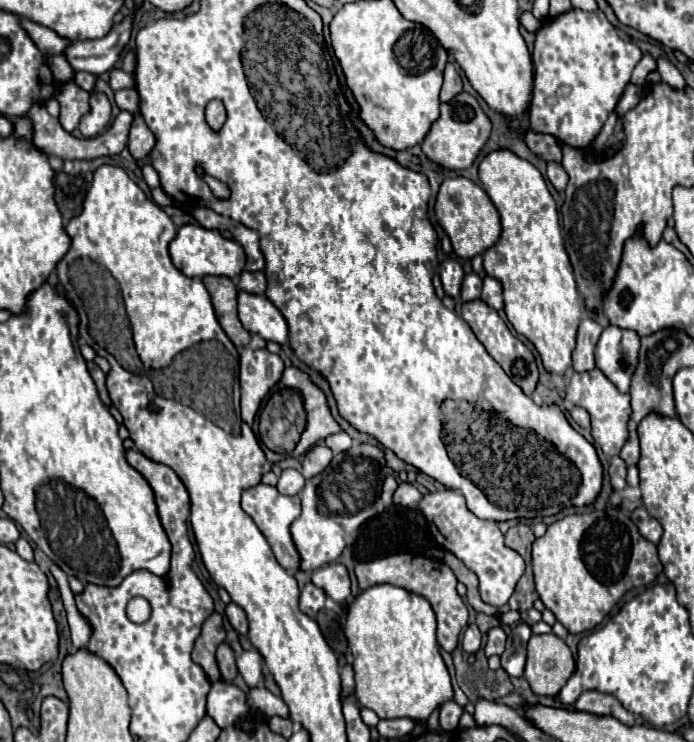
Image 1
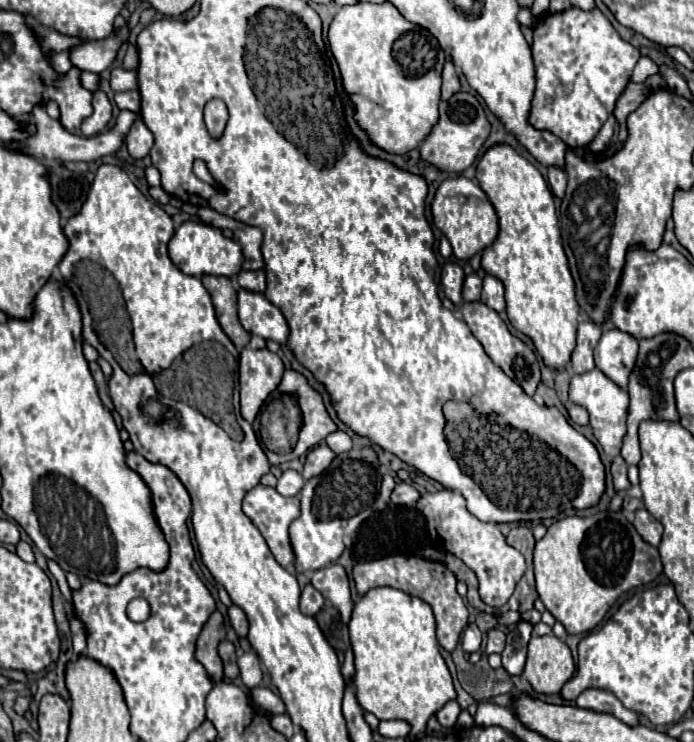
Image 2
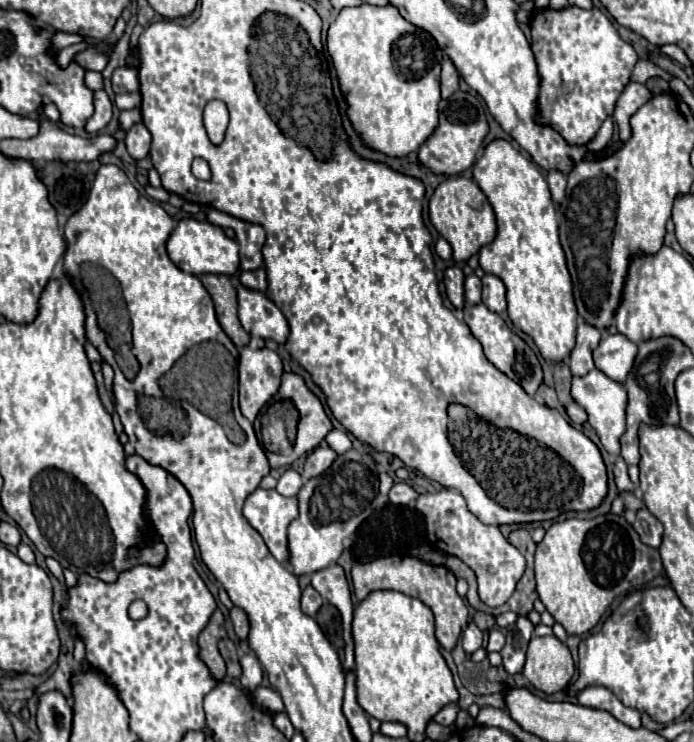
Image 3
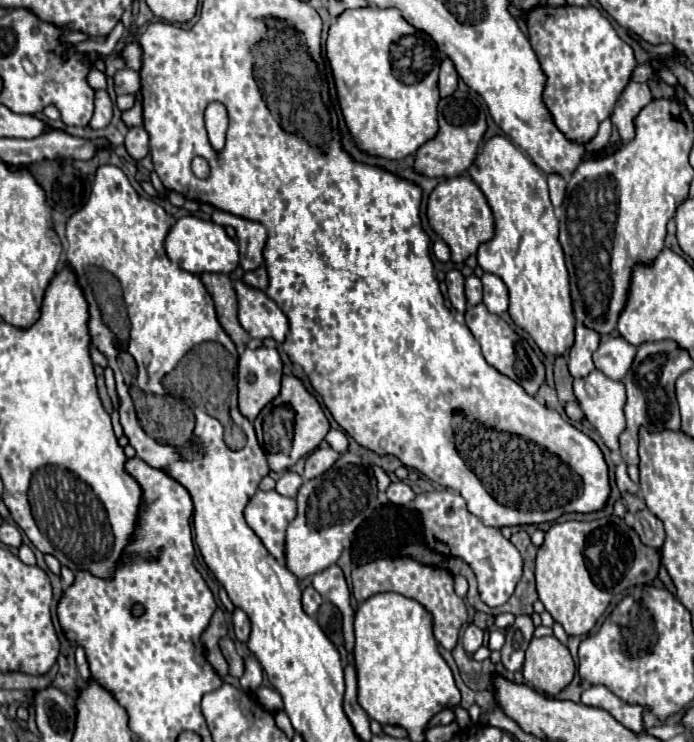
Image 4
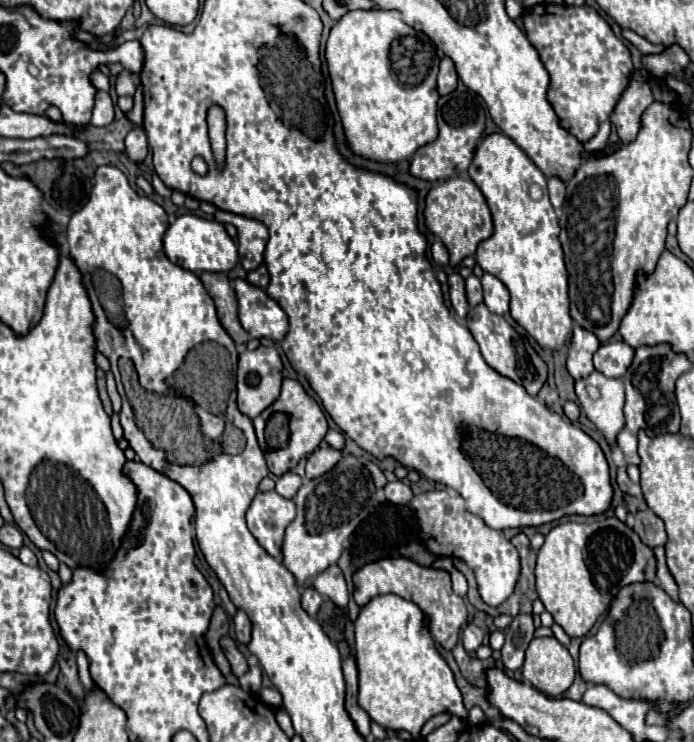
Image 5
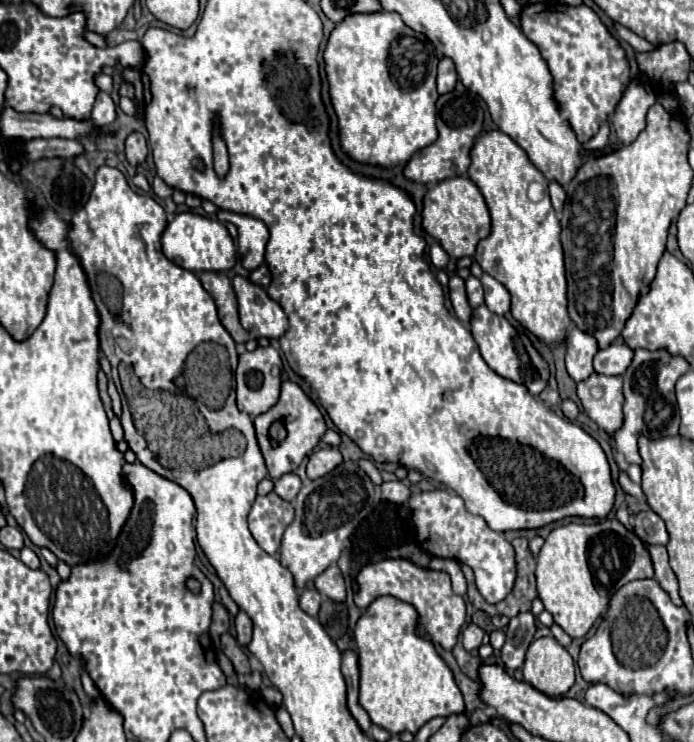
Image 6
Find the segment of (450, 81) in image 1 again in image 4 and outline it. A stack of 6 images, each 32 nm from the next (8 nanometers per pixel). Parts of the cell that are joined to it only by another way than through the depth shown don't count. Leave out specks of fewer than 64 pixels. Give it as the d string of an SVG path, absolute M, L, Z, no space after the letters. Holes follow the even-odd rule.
M446 58L442 62L442 66L440 66L440 82L438 82L438 86L440 86L442 98L454 94L454 90L458 88L458 72L456 72L456 68L454 68L450 58Z

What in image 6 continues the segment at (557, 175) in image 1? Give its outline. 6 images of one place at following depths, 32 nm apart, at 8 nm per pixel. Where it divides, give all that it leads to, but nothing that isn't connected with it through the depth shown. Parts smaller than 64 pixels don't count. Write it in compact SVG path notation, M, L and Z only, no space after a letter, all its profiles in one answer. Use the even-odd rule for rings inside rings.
M550 182L550 200L552 200L554 210L560 212L562 210L562 204L566 200L566 192L564 192L564 188L558 182Z

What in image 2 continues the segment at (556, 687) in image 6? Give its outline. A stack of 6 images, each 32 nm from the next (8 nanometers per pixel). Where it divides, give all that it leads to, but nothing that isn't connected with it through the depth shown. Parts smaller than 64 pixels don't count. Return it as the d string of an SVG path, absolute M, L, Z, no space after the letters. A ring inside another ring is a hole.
M532 636L528 642L528 660L524 678L538 694L556 694L574 674L574 660L570 648L550 636Z

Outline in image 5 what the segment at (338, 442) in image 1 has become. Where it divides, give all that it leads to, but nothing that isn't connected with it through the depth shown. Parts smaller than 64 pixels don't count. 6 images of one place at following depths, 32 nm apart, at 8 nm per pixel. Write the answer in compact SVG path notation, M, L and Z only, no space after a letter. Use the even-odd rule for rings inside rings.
M328 430L328 434L326 434L326 438L324 438L324 442L326 444L330 444L334 450L338 450L338 452L342 452L344 450L344 434L340 432L340 430Z

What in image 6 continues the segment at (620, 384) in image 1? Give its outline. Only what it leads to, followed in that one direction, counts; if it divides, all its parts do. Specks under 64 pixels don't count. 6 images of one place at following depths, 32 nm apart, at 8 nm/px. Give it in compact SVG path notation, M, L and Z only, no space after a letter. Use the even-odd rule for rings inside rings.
M612 342L612 346L606 346L596 352L594 370L604 376L620 376L630 366L632 356L632 348L622 342Z

